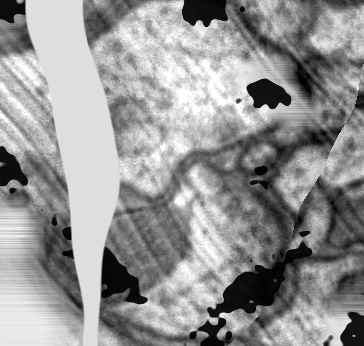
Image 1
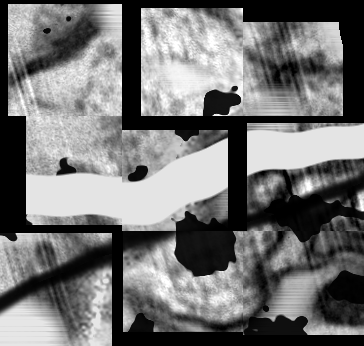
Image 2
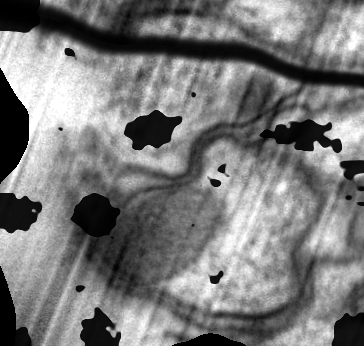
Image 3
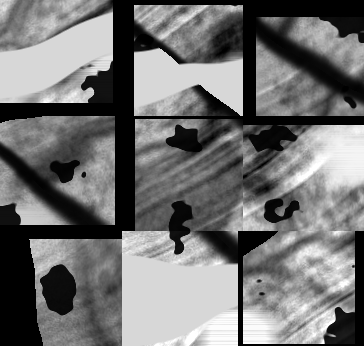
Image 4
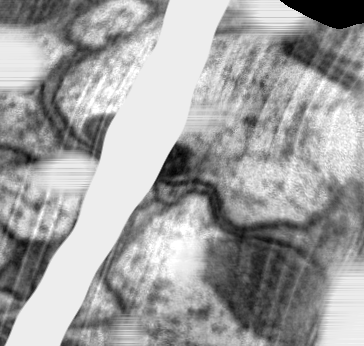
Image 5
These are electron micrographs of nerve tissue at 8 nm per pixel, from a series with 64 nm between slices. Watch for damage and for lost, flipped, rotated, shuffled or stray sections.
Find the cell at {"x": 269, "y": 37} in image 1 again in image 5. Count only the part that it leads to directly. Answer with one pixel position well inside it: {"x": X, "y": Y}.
{"x": 105, "y": 22}

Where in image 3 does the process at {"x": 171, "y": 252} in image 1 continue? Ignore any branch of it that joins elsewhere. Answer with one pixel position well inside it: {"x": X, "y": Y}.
{"x": 225, "y": 244}

